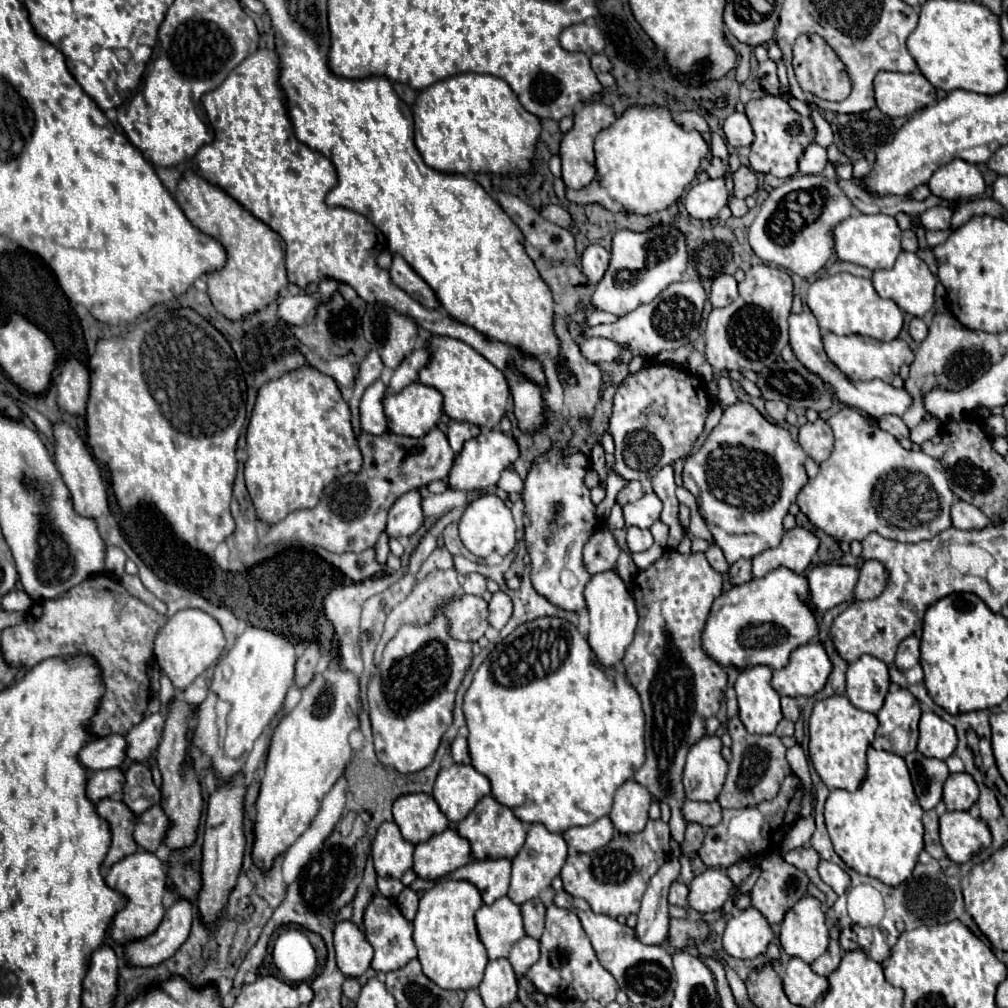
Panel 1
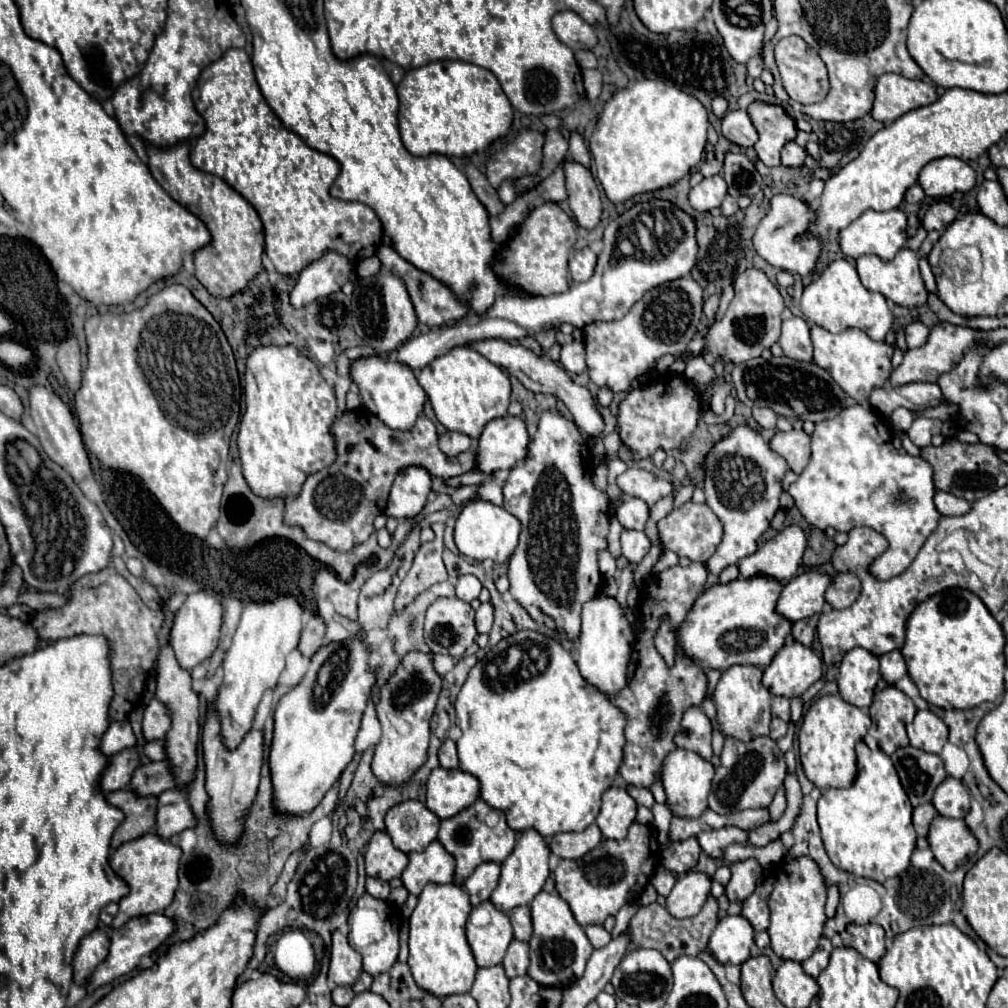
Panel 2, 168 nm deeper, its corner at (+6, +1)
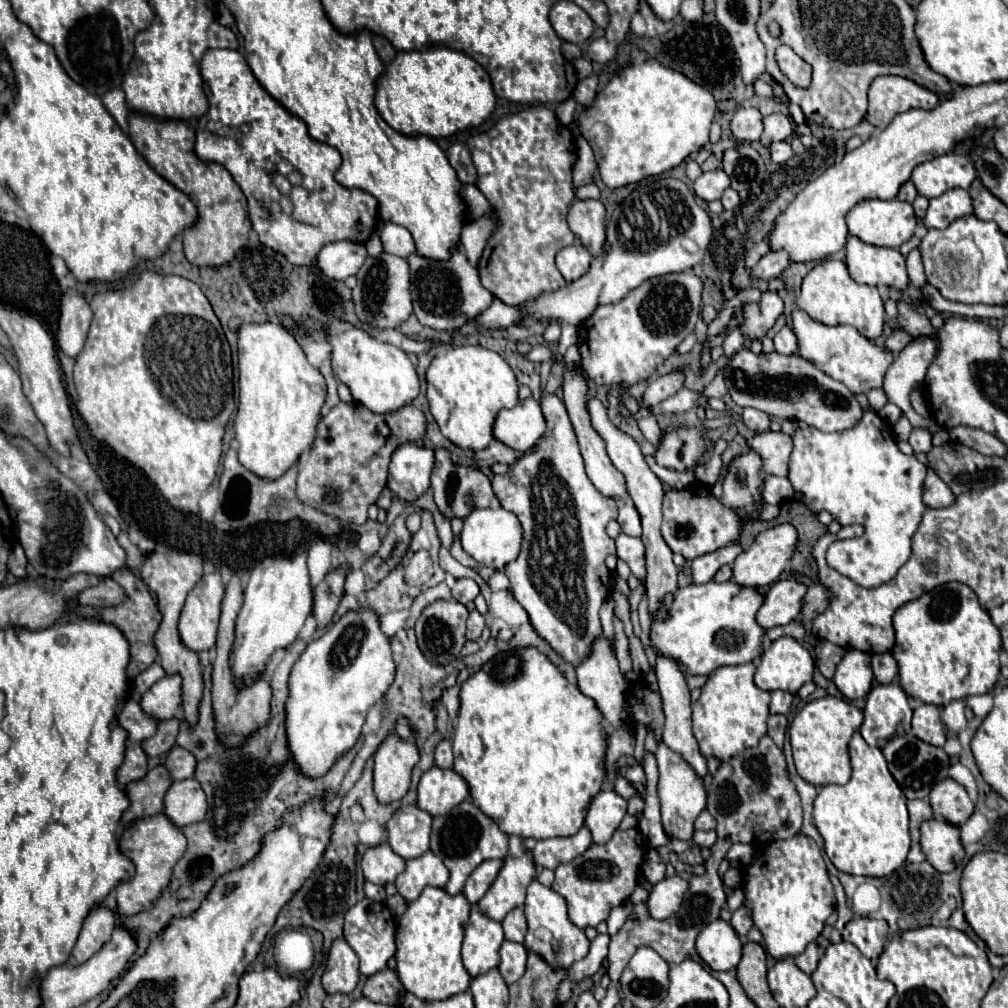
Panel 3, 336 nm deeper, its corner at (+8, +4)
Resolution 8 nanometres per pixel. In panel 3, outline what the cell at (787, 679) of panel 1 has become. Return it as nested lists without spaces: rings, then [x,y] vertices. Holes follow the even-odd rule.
[[[780,637],[776,641],[772,641],[772,645],[762,653],[762,663],[756,669],[754,675],[754,683],[756,687],[764,689],[764,691],[788,691],[788,693],[796,693],[804,683],[812,681],[812,673],[814,673],[814,661],[810,657],[810,653],[792,637]]]

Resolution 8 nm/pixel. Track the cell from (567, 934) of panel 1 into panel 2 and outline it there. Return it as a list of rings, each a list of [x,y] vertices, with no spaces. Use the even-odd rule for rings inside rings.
[[[540,892],[532,904],[532,924],[534,924],[534,934],[530,940],[530,968],[528,976],[536,980],[538,984],[546,988],[560,988],[564,990],[570,986],[570,982],[582,978],[586,962],[592,954],[592,944],[588,942],[584,928],[576,922],[574,914],[570,912],[570,906],[554,894]]]

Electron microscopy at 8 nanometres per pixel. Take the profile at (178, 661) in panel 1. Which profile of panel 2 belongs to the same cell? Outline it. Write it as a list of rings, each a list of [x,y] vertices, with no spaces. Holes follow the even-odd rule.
[[[212,590],[196,592],[180,604],[170,628],[170,646],[178,658],[178,664],[184,670],[192,670],[194,666],[202,664],[206,658],[212,656],[220,642],[220,624],[222,624],[220,596],[214,594]]]

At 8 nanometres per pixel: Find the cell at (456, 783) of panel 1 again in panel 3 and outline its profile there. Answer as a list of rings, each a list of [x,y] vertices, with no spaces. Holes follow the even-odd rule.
[[[432,767],[432,771],[426,771],[420,777],[416,807],[436,817],[446,815],[450,809],[454,809],[468,797],[468,785],[454,769]]]

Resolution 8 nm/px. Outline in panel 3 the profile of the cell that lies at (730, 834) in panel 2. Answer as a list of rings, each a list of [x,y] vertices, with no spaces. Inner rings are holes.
[[[694,831],[692,841],[698,847],[712,847],[716,843],[716,831]]]

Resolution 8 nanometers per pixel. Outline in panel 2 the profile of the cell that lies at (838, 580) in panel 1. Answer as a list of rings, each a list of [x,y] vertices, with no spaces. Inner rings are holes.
[[[808,570],[790,582],[784,584],[780,594],[776,612],[788,618],[790,622],[798,622],[802,618],[820,614],[826,606],[826,586],[830,586],[832,576],[818,570]]]

